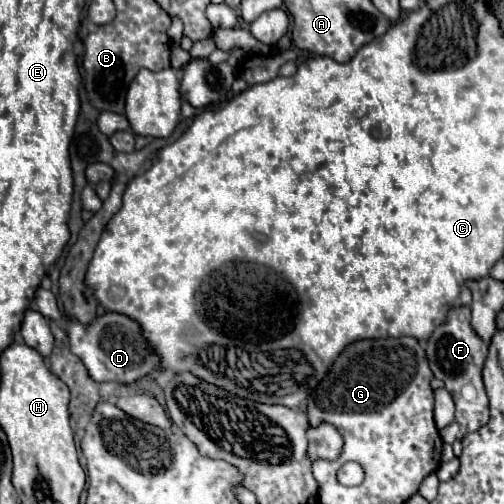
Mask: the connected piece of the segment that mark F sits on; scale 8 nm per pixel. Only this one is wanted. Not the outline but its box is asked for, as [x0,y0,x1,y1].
[426,305,488,443]

